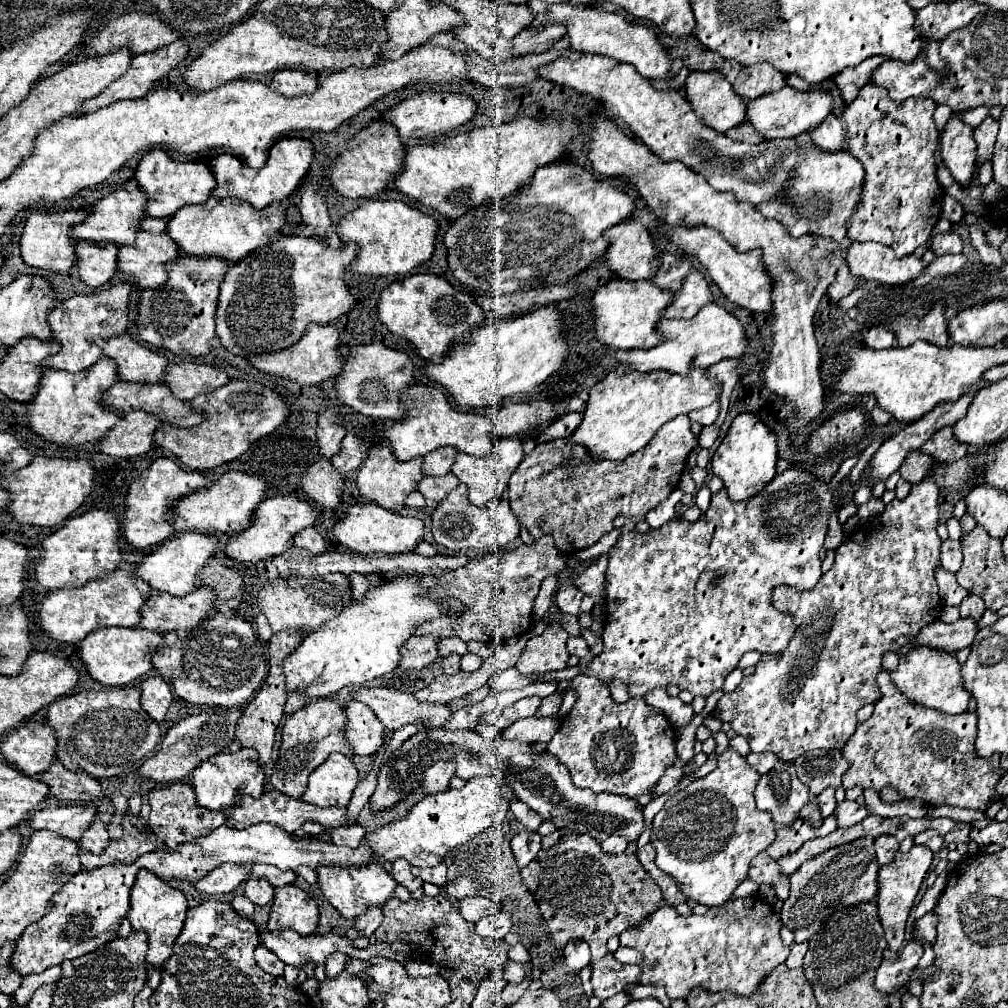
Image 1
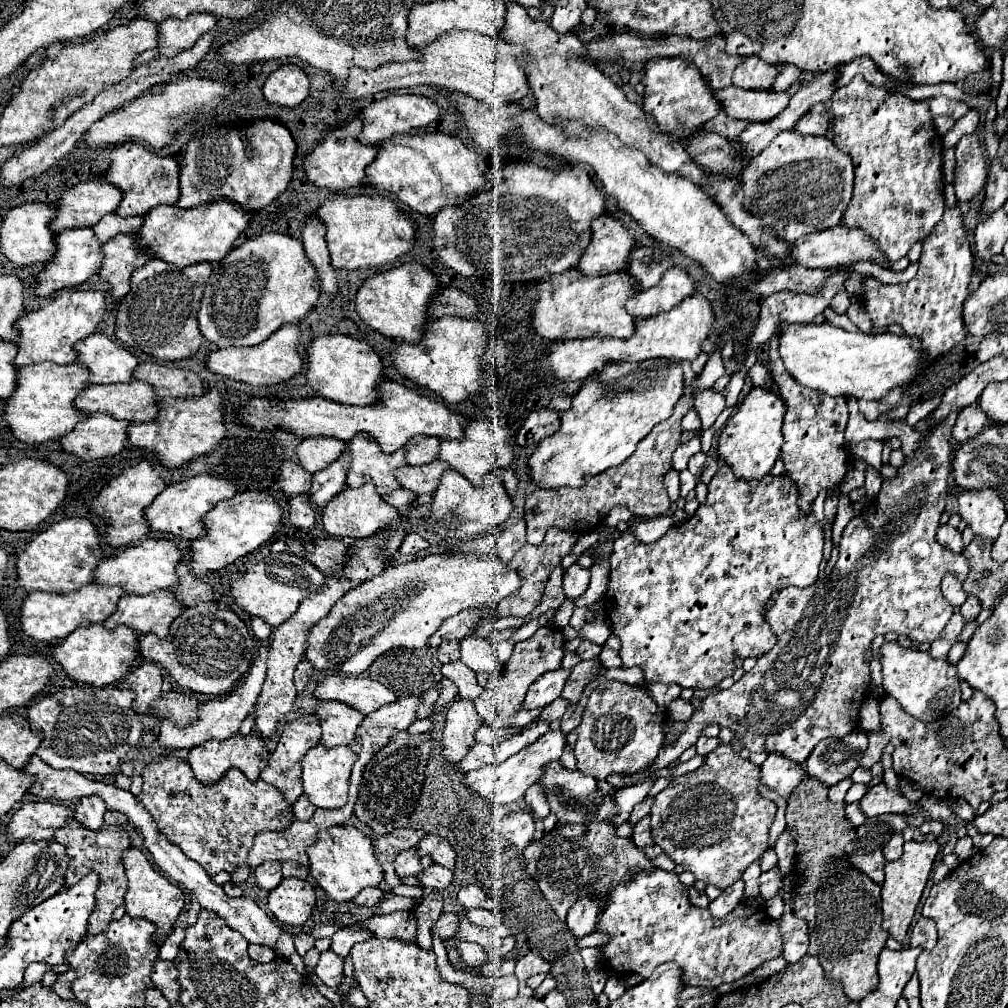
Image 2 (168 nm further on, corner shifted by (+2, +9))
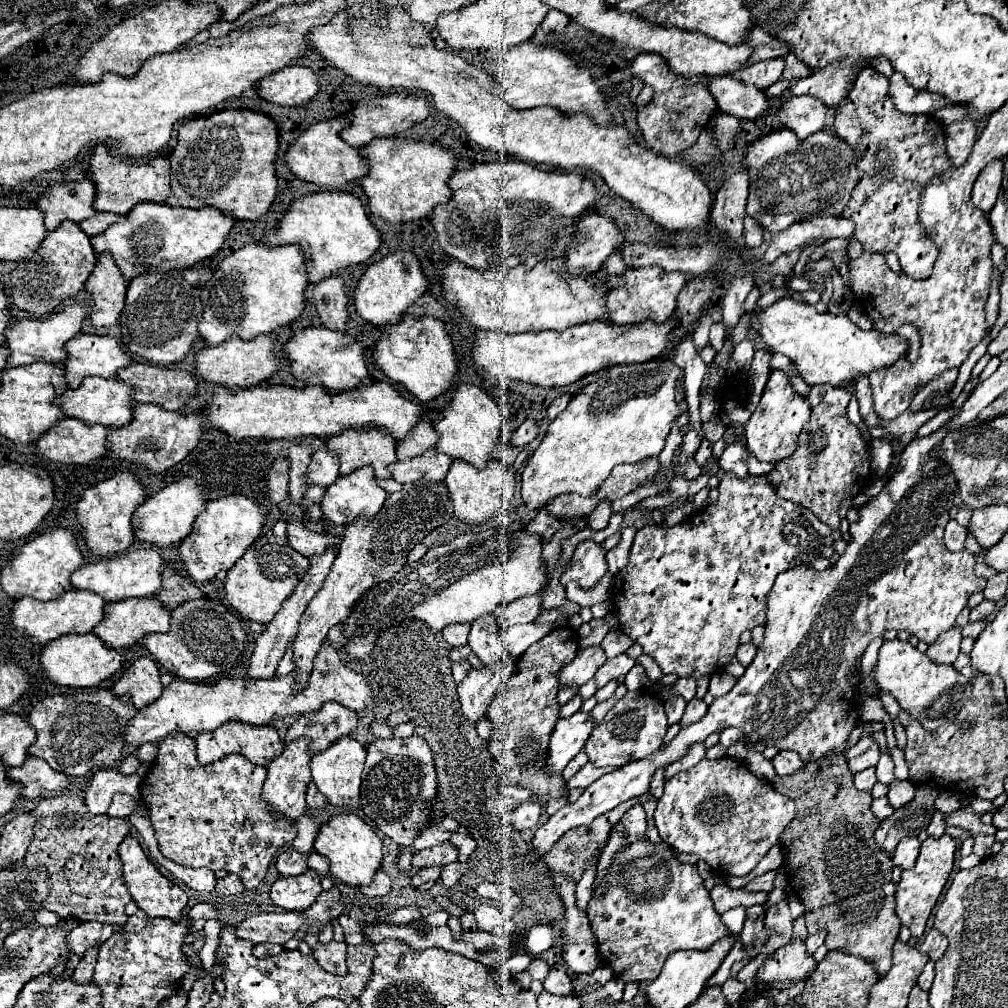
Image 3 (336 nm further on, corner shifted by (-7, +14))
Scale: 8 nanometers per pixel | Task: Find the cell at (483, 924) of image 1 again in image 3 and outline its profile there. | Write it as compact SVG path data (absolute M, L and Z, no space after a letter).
M478 905L474 909L474 917L478 929L482 931L492 931L496 925L502 923L502 913L494 905Z

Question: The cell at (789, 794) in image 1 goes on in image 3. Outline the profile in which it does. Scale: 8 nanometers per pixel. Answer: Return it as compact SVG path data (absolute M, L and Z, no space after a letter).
M778 751L778 755L772 759L772 763L774 763L774 769L778 775L792 775L804 767L798 753L792 753L792 751Z

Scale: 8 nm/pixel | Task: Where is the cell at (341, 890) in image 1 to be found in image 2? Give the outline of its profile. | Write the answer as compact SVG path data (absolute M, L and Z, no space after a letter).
M351 824L333 826L329 830L323 830L317 842L307 848L307 856L311 864L311 876L337 902L353 900L363 888L379 886L379 882L383 880L383 868L375 858L371 838L359 832Z

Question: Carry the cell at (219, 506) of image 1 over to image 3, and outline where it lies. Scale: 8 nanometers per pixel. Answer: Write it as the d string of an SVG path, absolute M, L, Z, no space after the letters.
M184 477L176 483L160 489L156 495L148 497L136 509L136 513L132 517L132 527L134 527L136 539L148 541L158 547L166 547L166 545L182 541L192 531L192 523L194 523L196 515L202 511L202 503L206 503L208 499L210 497L208 497L206 489L192 477Z

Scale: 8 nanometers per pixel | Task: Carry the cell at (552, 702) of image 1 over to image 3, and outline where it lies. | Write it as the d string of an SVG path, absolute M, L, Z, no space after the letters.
M620 655L620 657L612 657L608 659L604 665L600 665L600 669L594 675L596 687L604 687L608 681L618 679L620 675L626 675L632 667L634 667L634 659L630 659L628 655Z

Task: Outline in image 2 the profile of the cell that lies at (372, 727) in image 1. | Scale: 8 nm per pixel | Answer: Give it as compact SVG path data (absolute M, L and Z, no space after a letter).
M321 702L315 714L323 730L321 744L325 748L351 744L359 724L363 722L363 716L357 710L351 710L351 706L343 706L343 702Z

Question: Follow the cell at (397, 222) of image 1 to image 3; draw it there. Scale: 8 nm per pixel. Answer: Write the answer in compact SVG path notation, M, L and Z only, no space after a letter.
M320 191L296 199L278 229L270 231L262 241L266 245L300 243L308 257L308 283L316 283L338 269L370 259L382 245L382 231L370 221L358 195L348 191Z

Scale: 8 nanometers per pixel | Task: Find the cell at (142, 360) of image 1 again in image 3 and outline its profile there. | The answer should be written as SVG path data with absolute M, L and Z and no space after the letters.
M80 333L66 343L66 349L68 349L68 359L64 361L64 367L66 367L66 373L68 373L66 381L68 381L70 389L76 389L82 383L82 379L86 379L90 375L102 377L102 379L116 379L118 371L124 369L128 363L132 363L130 355L120 349L120 345L116 343L116 339L112 335Z

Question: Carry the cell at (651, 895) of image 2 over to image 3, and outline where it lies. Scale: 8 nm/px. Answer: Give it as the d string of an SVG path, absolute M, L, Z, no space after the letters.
M648 839L628 843L626 849L614 859L606 881L610 883L604 897L592 897L588 903L588 919L598 939L598 951L604 963L608 963L616 977L624 983L630 981L654 981L672 951L698 949L706 951L712 943L730 935L730 929L720 921L712 899L696 871L696 865L680 863L666 843L654 845Z

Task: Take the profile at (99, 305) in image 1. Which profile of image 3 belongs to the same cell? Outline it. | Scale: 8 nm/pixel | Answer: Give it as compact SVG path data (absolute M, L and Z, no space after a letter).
M72 303L72 305L66 305L64 311L52 313L46 319L20 319L20 321L12 323L6 333L6 345L10 349L8 365L10 367L30 365L40 359L48 361L48 363L64 363L68 359L68 351L64 349L64 345L80 333L88 311L90 311L90 305Z

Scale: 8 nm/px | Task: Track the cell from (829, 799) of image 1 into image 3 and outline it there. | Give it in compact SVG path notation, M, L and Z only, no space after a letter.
M874 767L864 769L862 773L854 775L854 787L860 791L870 791L872 785L876 783L876 775L874 775Z

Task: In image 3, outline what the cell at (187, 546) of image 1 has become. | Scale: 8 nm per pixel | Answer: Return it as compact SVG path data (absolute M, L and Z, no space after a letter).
M146 545L140 549L132 549L130 553L118 553L98 563L82 565L78 571L72 573L72 587L76 589L90 589L102 595L106 601L120 601L126 597L152 597L162 589L162 571L166 561L158 547Z

